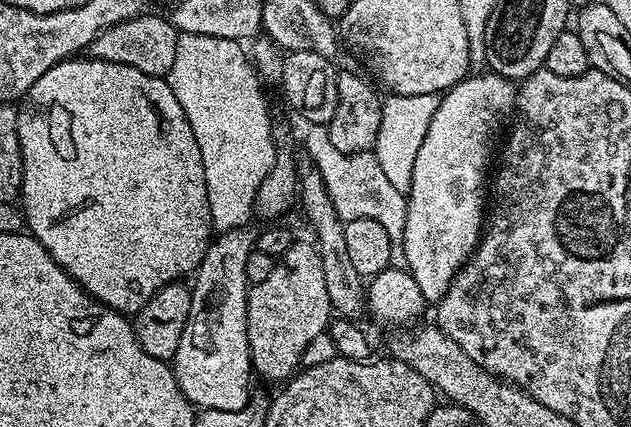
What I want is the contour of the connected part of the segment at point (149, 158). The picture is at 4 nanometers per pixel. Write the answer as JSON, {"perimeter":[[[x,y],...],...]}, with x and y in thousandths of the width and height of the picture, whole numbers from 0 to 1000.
{"perimeter":[[[114,133],[98,138],[90,152],[65,171],[65,180],[52,190],[49,206],[36,225],[33,248],[36,260],[33,251],[27,267],[27,321],[36,370],[33,492],[40,532],[79,593],[84,611],[90,611],[90,621],[97,621],[97,630],[109,639],[109,649],[116,649],[116,658],[122,658],[132,679],[168,719],[177,719],[190,733],[212,733],[222,728],[261,667],[288,656],[312,635],[338,557],[325,386],[319,377],[319,349],[312,349],[312,321],[306,321],[306,302],[293,274],[293,255],[281,246],[281,227],[274,227],[274,208],[265,197],[263,183],[223,171],[223,162],[185,152],[165,138]]]}

